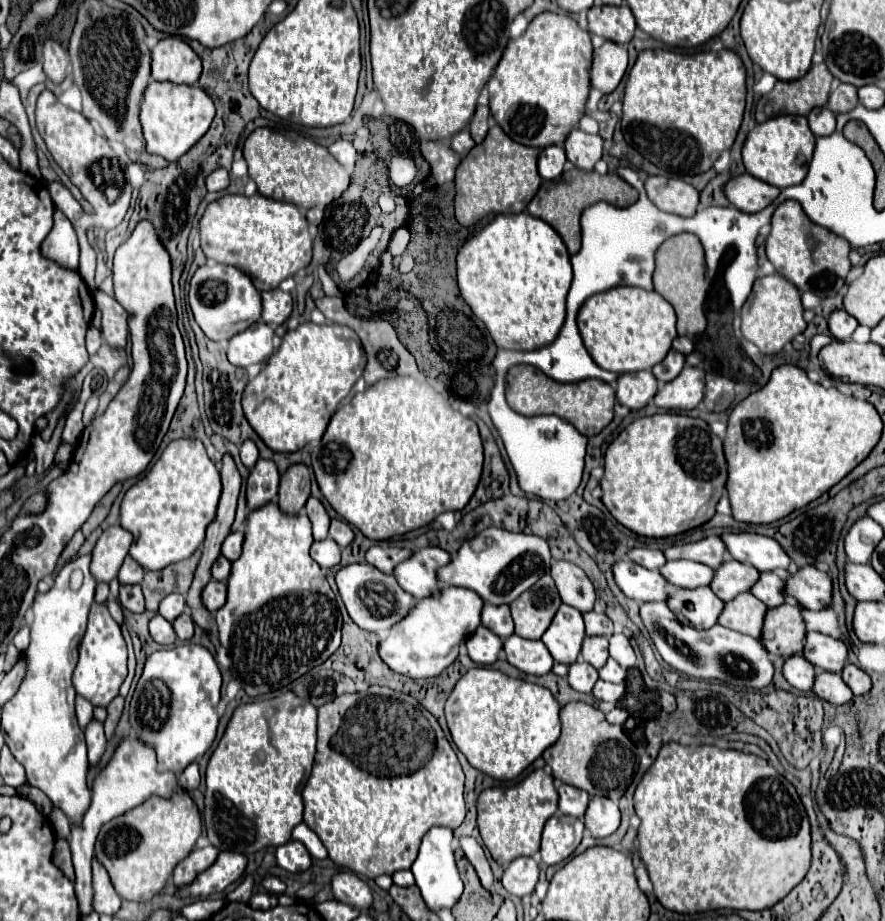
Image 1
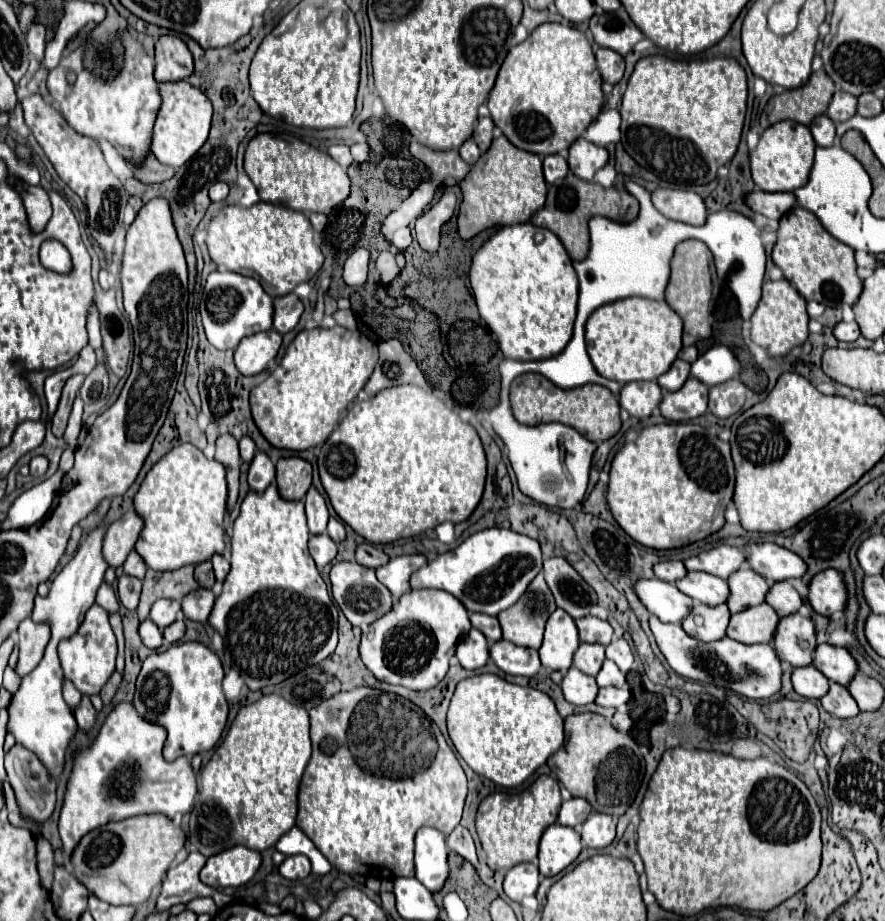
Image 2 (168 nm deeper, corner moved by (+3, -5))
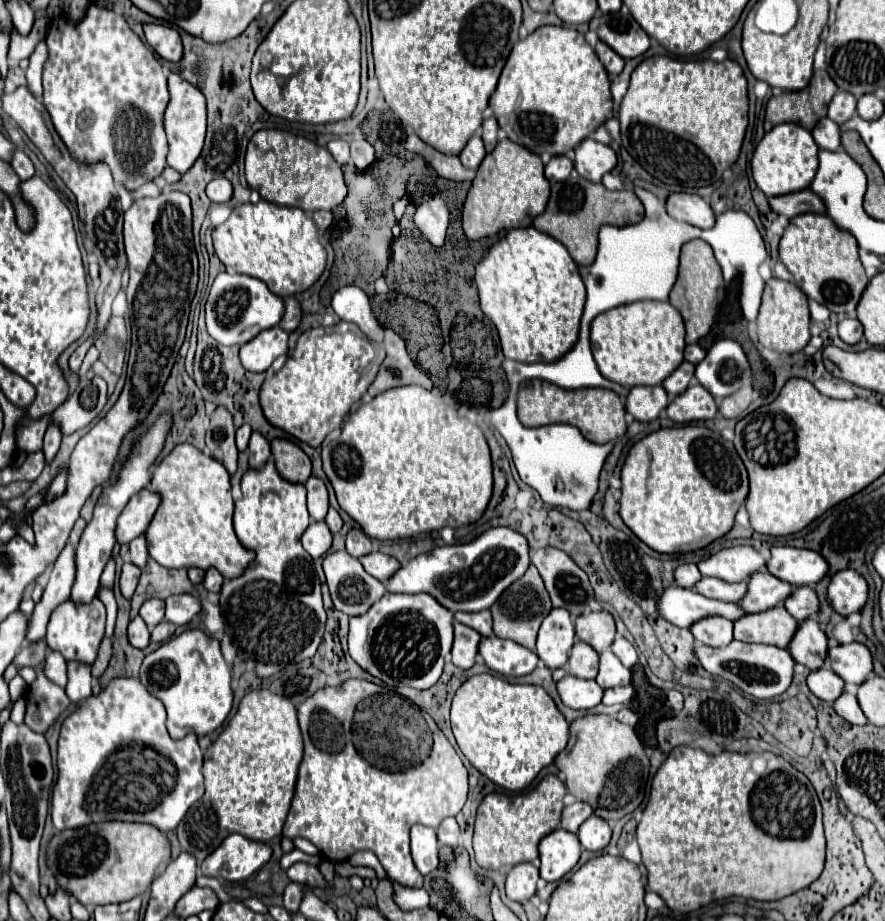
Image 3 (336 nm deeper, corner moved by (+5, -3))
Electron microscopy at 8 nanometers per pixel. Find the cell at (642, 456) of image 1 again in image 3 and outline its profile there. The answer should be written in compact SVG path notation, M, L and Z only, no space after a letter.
M704 426L664 428L648 434L632 446L622 466L622 498L620 516L624 524L652 550L660 554L686 554L706 548L710 542L728 534L734 516L748 496L748 472L734 450L734 444L718 432Z

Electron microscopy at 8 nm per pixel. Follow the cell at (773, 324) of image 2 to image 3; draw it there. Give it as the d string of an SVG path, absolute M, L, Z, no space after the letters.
M770 278L764 288L762 306L760 306L756 324L758 324L758 338L762 346L776 350L776 352L786 352L786 354L804 350L804 346L810 342L808 296L802 294L802 290L792 282Z

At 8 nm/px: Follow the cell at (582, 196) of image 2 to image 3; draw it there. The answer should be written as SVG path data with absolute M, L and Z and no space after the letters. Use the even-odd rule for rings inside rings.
M574 170L568 180L552 186L552 196L550 196L548 208L544 210L544 214L534 218L534 228L538 228L538 230L550 234L552 238L556 238L558 242L562 242L568 248L568 252L576 264L588 266L596 258L596 242L598 242L596 234L602 224L628 226L628 224L640 222L642 218L644 218L644 206L632 190L630 192L628 190L610 192L602 184L590 182L590 180L582 178L580 174L576 174L576 170ZM628 214L630 214L630 218L628 218ZM596 218L598 218L598 228L596 228Z

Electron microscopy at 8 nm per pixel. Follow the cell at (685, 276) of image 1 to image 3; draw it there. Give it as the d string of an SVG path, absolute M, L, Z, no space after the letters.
M692 240L684 244L680 256L680 274L670 292L670 304L682 314L686 322L686 344L694 344L708 334L712 326L712 298L716 298L720 284L722 284L722 270L714 258L710 244L706 244L704 240Z

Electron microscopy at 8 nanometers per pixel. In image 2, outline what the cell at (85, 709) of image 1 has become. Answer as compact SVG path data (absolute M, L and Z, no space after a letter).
M70 680L64 682L64 700L66 700L66 704L68 704L72 710L78 708L78 704L80 704L80 700L82 700L82 694L74 688L74 684L72 684Z

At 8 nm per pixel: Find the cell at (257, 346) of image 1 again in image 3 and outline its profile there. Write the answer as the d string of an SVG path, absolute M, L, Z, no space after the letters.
M280 326L262 330L240 348L242 366L250 372L266 372L278 356L288 354L288 332Z

